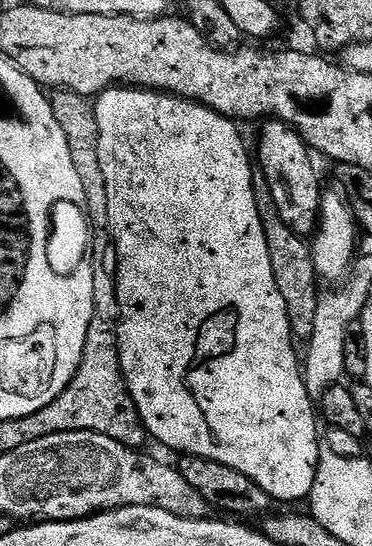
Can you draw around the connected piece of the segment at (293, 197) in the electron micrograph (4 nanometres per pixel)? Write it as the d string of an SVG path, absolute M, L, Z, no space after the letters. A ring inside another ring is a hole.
M268 121L261 127L264 128L260 131L258 167L262 176L270 183L282 221L293 230L294 234L311 236L320 221L322 186L320 187L320 179L316 176L316 167L312 164L313 156L310 154L310 148L289 123Z

